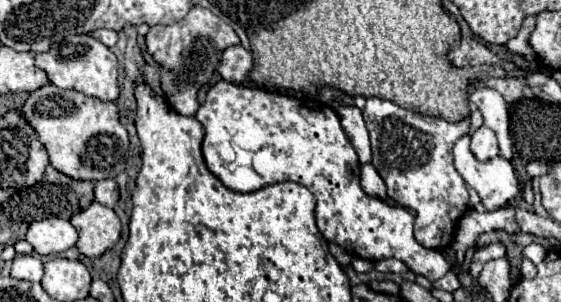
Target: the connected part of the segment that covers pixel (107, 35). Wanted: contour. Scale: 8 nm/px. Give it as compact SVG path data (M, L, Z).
M94 30L94 32L90 32L90 36L94 36L96 40L100 40L104 46L114 46L116 44L116 40L118 40L118 36L116 36L116 32L114 30Z

